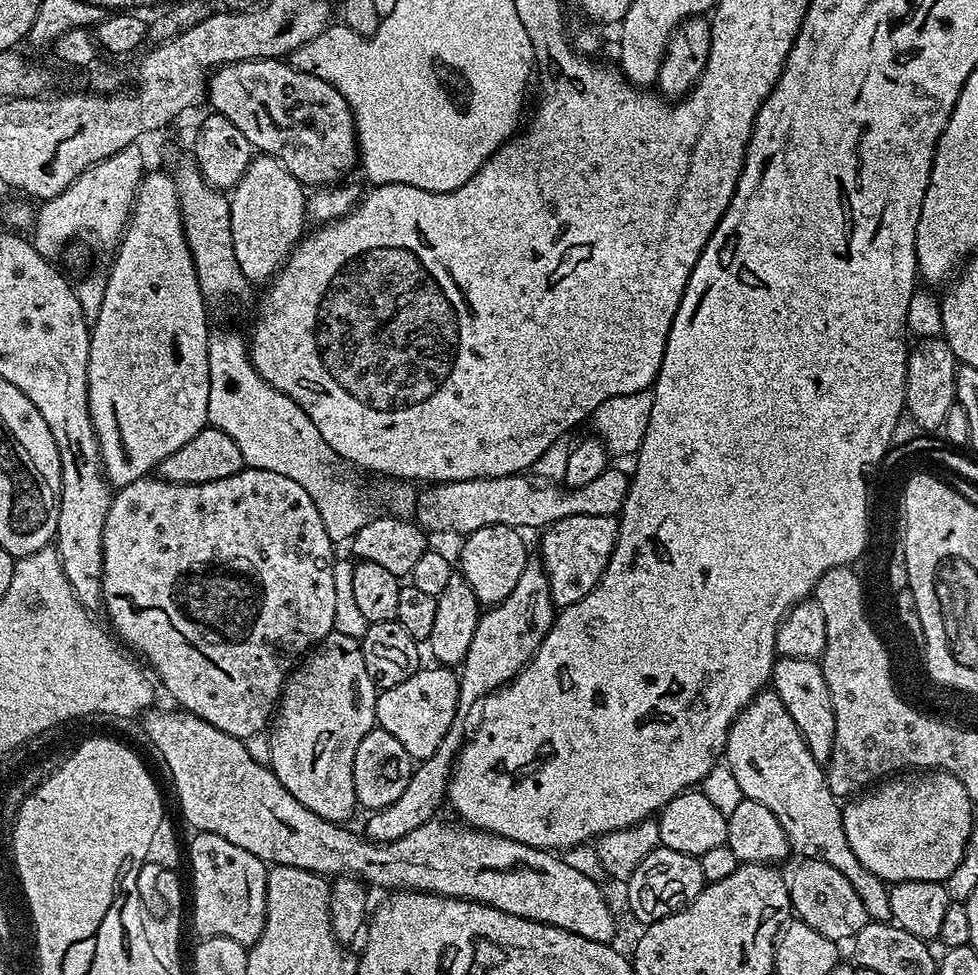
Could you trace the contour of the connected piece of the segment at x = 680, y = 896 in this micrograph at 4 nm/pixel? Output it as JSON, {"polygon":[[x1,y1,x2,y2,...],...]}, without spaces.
{"polygon":[[658,847,644,859,626,882,628,888,628,908,640,926,647,926,678,912,704,889,705,878,697,857,678,854,678,850]]}

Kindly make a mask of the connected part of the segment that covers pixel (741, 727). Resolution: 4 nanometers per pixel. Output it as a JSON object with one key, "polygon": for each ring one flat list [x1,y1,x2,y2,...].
{"polygon":[[765,690,758,693,738,714,738,718,728,728,728,741,724,747,723,759,734,774,738,790,742,790,744,799,762,802,762,806,766,806,766,810,770,810,770,814,778,818,782,830,786,830,788,847,795,855,797,852,797,857,834,866,834,870,840,871,848,879,850,886,854,886,858,898,862,898,862,906,866,906,869,921,891,921,889,885,876,874,870,874,870,870,866,870,866,866,858,862,854,850,850,850,850,842,846,842,841,801,830,790,821,761,816,760,807,748,798,726,787,713,786,706,782,704,776,691]]}

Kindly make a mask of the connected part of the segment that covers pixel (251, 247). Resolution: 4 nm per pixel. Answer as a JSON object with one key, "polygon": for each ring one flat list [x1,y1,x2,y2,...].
{"polygon":[[256,154,253,157,245,163,242,178,238,178,228,196,230,234,234,238,234,258,238,258,242,274,253,285,263,285,284,267,292,249,305,235,308,196,305,185,273,156]]}

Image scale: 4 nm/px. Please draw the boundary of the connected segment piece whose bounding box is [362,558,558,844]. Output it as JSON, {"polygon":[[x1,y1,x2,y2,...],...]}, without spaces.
{"polygon":[[529,559,526,570,518,577,514,590,506,594,506,598,481,611,480,621,474,630,474,642,470,642,470,650,466,650,466,658,459,669,460,704,456,708,454,722,447,731,446,738,430,758,421,761,412,772,406,789,389,807,377,809,369,813,368,820,362,827,362,834,368,841,375,844,389,844,405,837,412,830,432,820,436,808,447,797,448,784,452,777,452,769,457,756,461,755,463,744,469,728,466,718,471,714,472,707,479,705,485,698,497,692,499,688,509,684,516,675,530,662,530,658,542,646,542,638,550,630,556,620,558,609,552,603,550,582,544,572,544,565,539,559]]}

